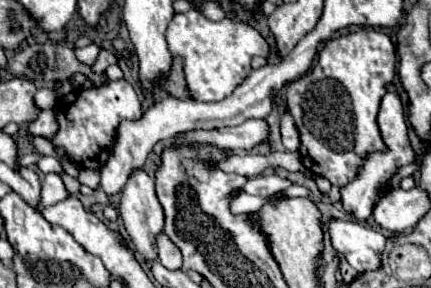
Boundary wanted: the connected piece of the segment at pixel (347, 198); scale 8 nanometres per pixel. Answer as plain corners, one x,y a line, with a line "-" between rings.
387,93
383,97
381,107
379,107
377,123
379,123
381,137
383,137
383,143
385,143
387,149
385,151
367,153
363,163
361,163
359,173
355,175
355,179
351,179
349,185
341,187
341,203
343,203
345,211
351,213
353,217
357,217
359,221
365,221
365,219
371,217
373,205
377,201
377,193
381,189
385,189
385,185
391,181
391,177
397,173
397,169
415,159
415,151
413,151
413,145
411,145
409,135
407,135
407,117
405,117
405,109
403,109
403,103
399,99
399,95

